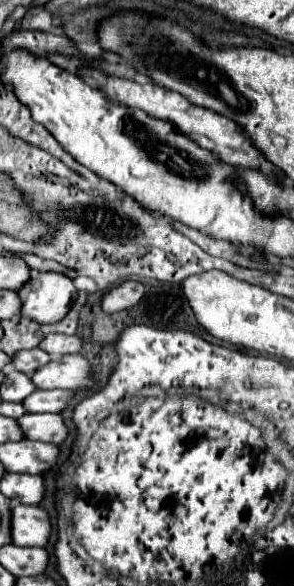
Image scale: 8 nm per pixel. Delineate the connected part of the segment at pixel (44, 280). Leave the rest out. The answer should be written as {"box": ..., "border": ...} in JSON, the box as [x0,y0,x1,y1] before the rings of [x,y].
{"box":[19,271,77,323],"border":[[[57,271],[37,273],[19,291],[21,315],[37,323],[55,323],[71,309],[77,289],[73,281]]]}

